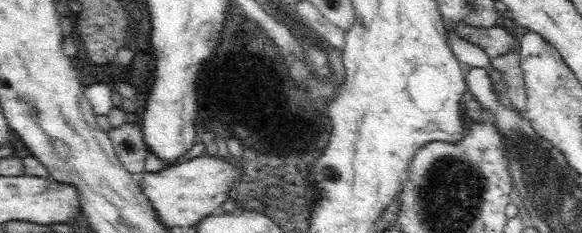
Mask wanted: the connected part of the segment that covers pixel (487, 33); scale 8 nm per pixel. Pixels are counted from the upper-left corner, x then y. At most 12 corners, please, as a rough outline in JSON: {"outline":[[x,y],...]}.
{"outline":[[453,21],[461,38],[487,55],[518,52],[517,38],[505,27],[476,27]]}

